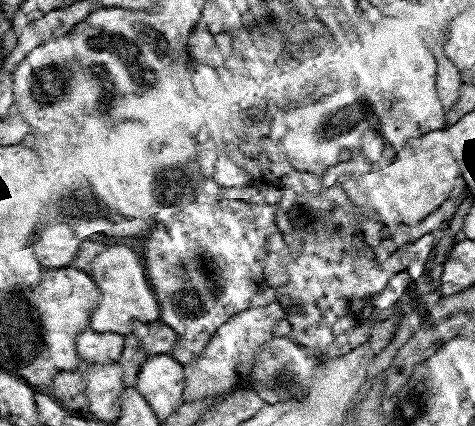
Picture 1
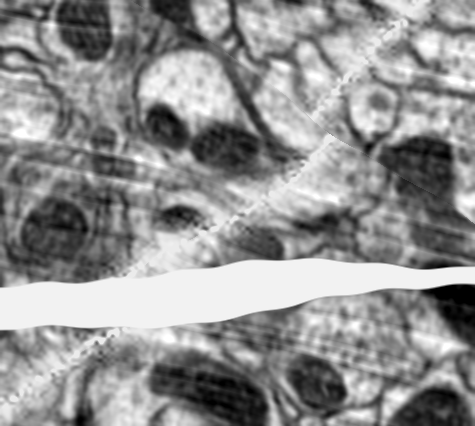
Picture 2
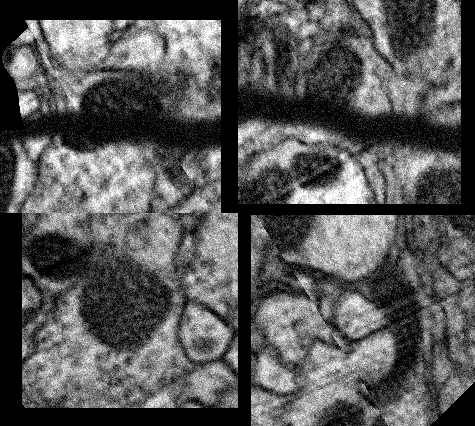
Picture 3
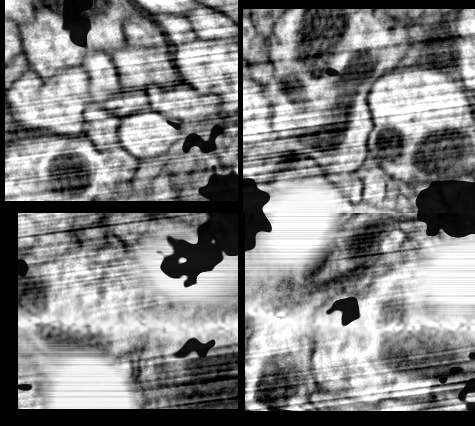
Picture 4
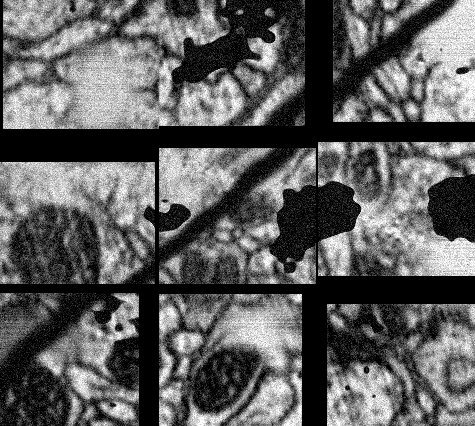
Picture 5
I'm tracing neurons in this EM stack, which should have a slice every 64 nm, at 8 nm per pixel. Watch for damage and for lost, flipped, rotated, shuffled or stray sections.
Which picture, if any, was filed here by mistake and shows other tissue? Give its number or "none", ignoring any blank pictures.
none

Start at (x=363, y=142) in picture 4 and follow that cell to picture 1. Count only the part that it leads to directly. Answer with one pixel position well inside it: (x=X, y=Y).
(x=116, y=63)

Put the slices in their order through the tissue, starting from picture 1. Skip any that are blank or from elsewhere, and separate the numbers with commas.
1, 4, 2, 3, 5

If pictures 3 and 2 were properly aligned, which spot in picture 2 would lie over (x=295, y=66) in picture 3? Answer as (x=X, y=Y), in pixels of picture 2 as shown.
(x=75, y=275)

